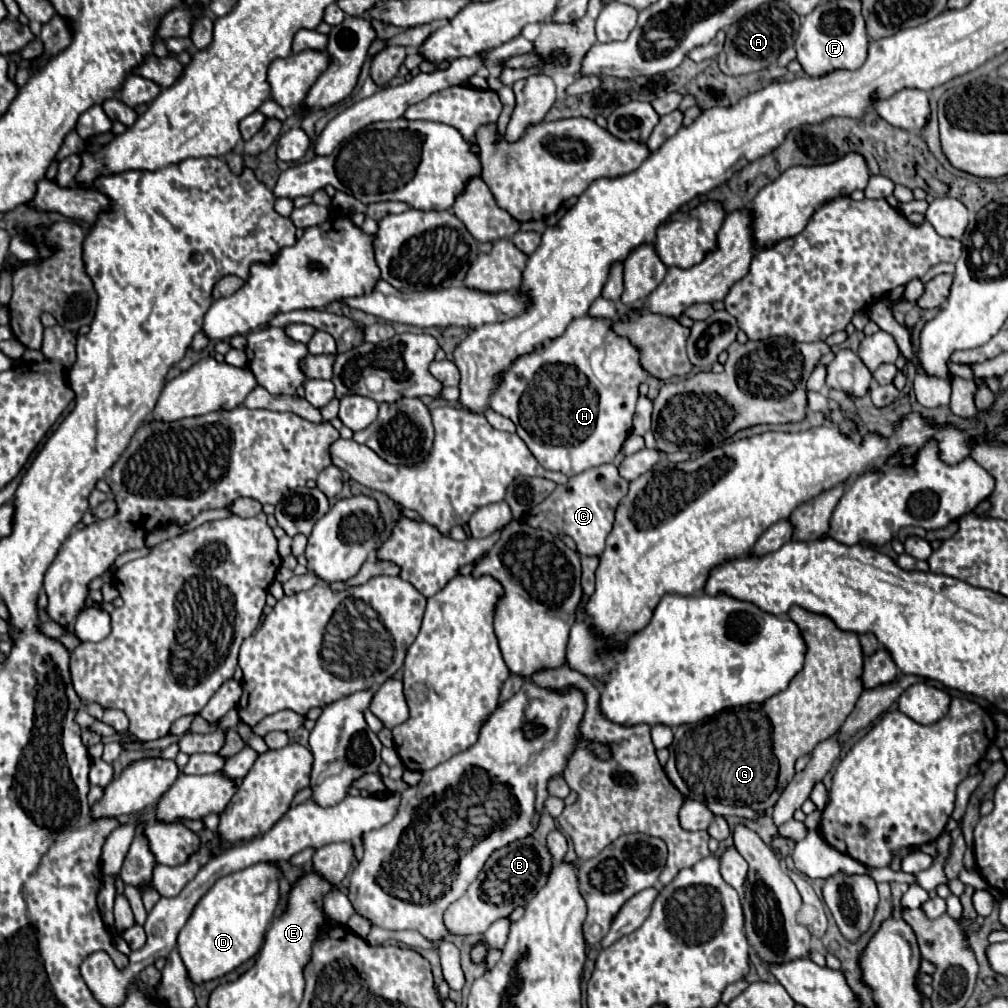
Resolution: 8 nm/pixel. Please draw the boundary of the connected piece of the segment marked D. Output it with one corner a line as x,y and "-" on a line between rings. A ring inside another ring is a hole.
257,862
219,878
209,888
209,892
197,902
177,938
177,950
191,982
199,984
215,980
259,952
267,924
271,922
281,898
283,878
285,876
279,866
271,862

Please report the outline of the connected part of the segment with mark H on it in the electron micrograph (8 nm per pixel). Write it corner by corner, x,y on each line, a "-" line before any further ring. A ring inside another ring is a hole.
583,316
573,320
563,336
551,340
547,346
531,354
513,362
513,366
507,370
501,386
491,396
491,408
515,422
517,434
525,440
537,462
547,470
559,470
565,476
577,476
589,468
613,462
613,458
619,454
625,438
631,432
631,418
639,398
637,388
641,382
649,378
649,374
639,364
637,348
627,338
619,338
611,330
611,320
597,320
591,316
-
597,348
605,350
603,368
609,374
607,384
603,384
593,374
589,364
589,356

